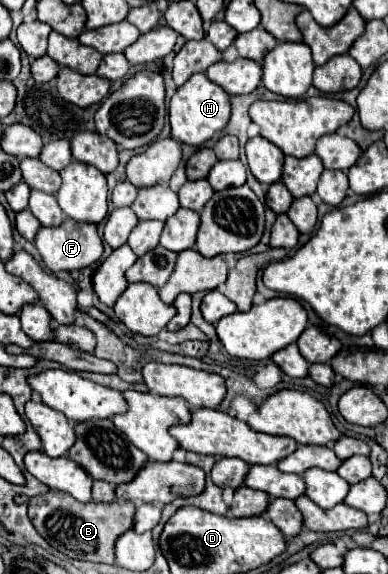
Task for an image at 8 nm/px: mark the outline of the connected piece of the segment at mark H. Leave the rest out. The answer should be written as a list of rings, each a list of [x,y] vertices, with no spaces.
[[[194,74],[184,86],[180,86],[170,98],[168,106],[172,138],[182,144],[200,146],[214,136],[214,132],[222,130],[230,120],[230,94],[222,90],[216,82],[208,80],[206,74]]]

